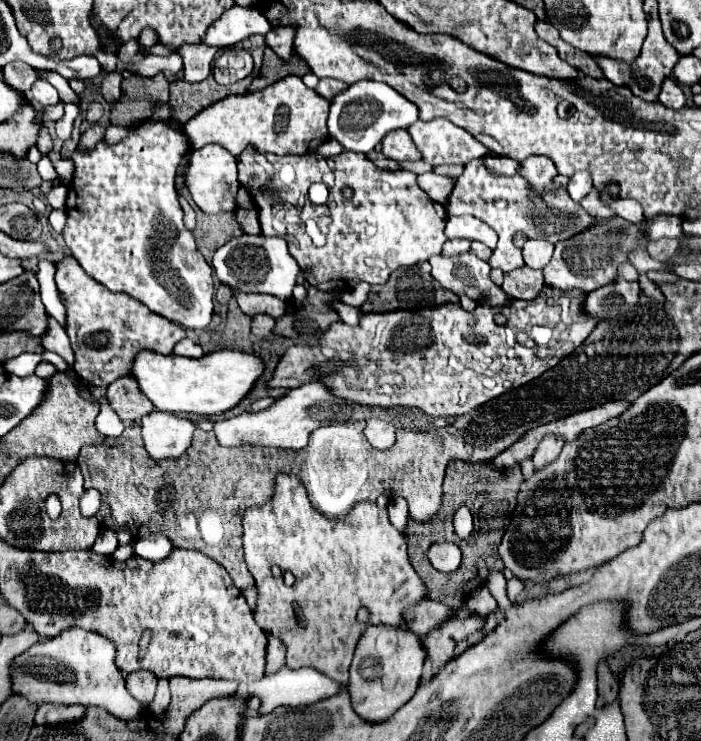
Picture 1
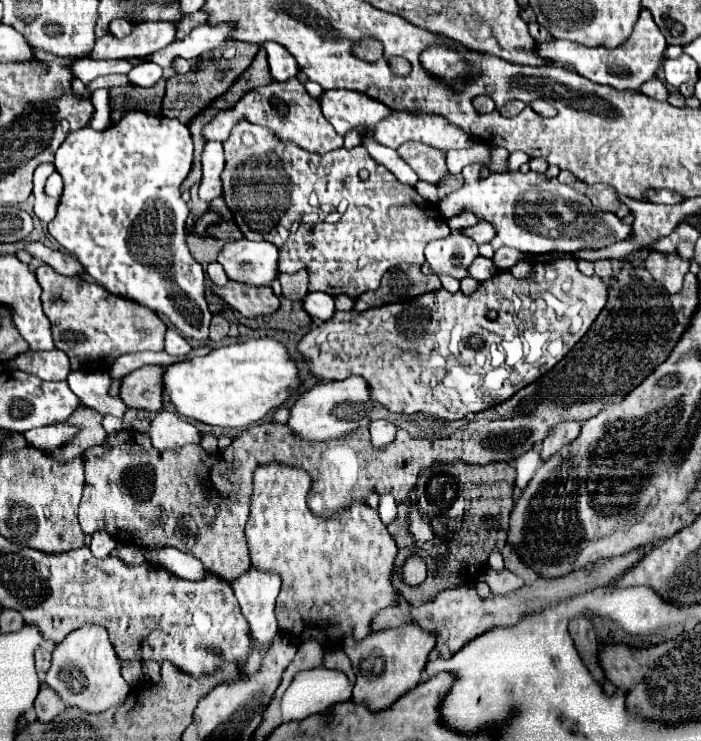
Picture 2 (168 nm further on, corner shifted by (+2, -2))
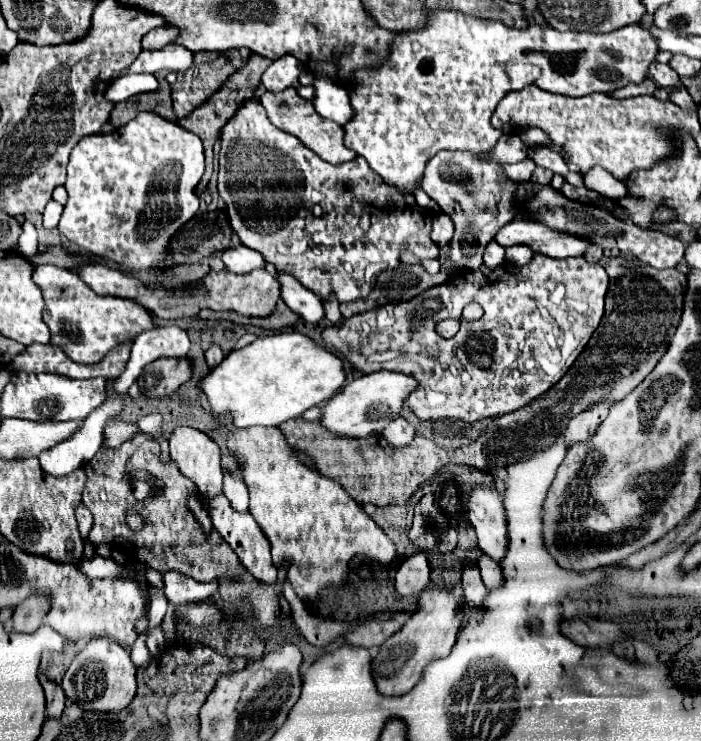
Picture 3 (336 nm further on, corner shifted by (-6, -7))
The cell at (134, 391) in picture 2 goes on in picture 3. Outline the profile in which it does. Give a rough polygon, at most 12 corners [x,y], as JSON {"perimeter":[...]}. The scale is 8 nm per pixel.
{"perimeter":[[159,358],[139,386],[151,398],[171,396],[193,376],[193,360]]}

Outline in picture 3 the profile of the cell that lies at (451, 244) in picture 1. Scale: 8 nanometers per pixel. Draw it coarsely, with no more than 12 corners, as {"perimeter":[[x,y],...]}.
{"perimeter":[[537,220],[499,230],[503,248],[525,244],[555,260],[583,256],[587,238]]}

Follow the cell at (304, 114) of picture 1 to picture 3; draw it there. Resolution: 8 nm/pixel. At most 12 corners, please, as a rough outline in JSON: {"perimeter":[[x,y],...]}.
{"perimeter":[[295,88],[265,92],[269,120],[329,164],[355,152]]}

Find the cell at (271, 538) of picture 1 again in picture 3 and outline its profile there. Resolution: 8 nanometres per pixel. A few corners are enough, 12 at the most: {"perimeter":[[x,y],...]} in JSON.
{"perimeter":[[279,428],[227,448],[273,562],[303,602],[353,558],[395,560],[385,532]]}

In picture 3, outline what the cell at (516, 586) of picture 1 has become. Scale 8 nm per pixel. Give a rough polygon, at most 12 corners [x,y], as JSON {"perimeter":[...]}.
{"perimeter":[[481,556],[477,566],[487,588],[499,584],[499,564]]}

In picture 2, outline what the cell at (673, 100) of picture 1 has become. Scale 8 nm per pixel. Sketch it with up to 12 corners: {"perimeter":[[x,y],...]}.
{"perimeter":[[659,79],[643,83],[641,93],[667,101],[667,87]]}

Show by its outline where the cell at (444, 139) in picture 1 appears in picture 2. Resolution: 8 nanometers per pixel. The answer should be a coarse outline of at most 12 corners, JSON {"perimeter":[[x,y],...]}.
{"perimeter":[[522,151],[510,154],[508,168],[518,171],[520,166],[530,161]]}

